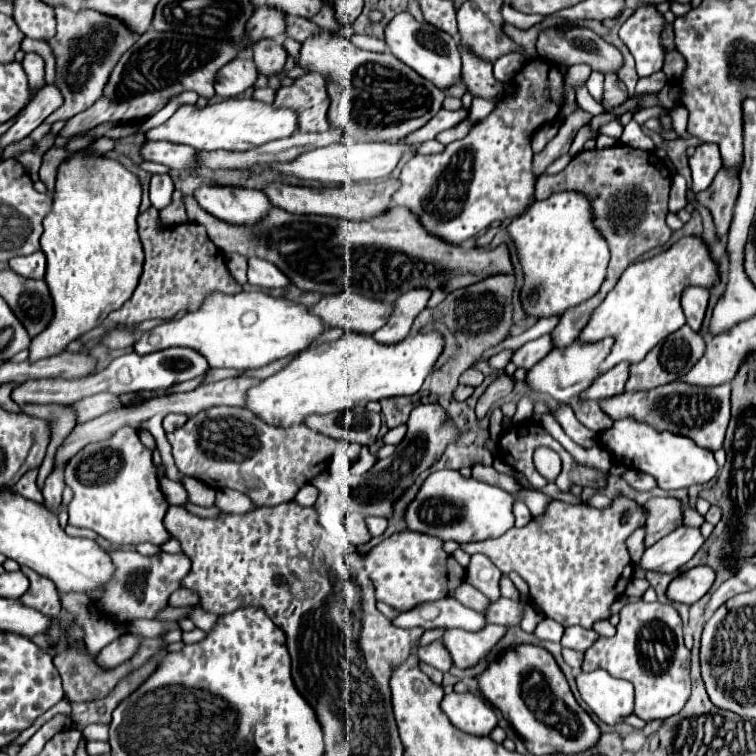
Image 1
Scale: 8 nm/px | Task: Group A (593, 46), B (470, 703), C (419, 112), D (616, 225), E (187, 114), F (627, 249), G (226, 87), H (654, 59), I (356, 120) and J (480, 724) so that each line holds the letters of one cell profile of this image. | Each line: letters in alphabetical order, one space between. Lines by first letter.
A
B J
C I
D F
E
G
H

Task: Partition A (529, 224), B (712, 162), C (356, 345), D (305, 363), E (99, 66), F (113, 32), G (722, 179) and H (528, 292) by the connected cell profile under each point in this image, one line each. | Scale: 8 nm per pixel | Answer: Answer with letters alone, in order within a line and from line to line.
A H
B
C D
E F
G

